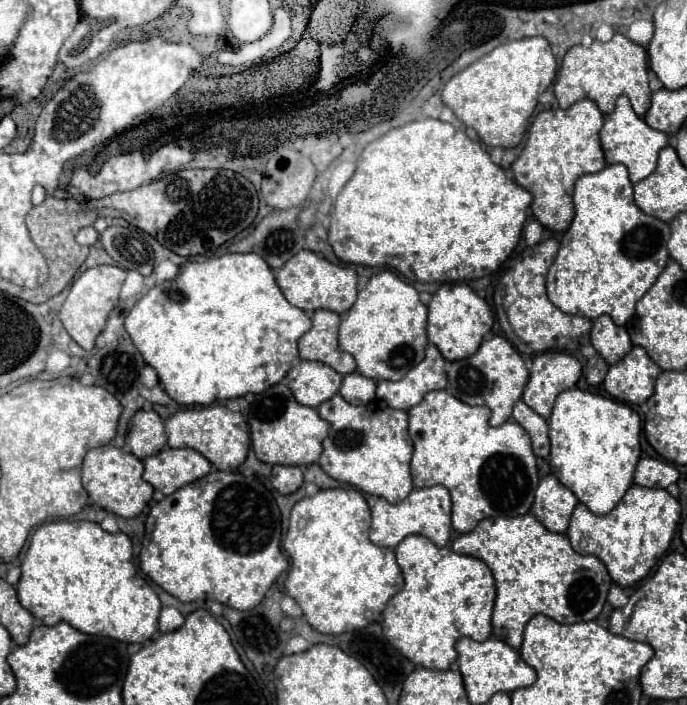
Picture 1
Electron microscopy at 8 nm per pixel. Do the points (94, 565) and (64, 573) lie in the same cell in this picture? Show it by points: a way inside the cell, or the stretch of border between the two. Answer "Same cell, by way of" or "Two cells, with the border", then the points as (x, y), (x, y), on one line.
Same cell, by way of (79, 568)

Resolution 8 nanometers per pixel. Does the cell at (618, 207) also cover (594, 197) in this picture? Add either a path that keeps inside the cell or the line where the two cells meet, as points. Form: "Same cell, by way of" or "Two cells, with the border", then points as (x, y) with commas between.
Same cell, by way of (606, 202)

